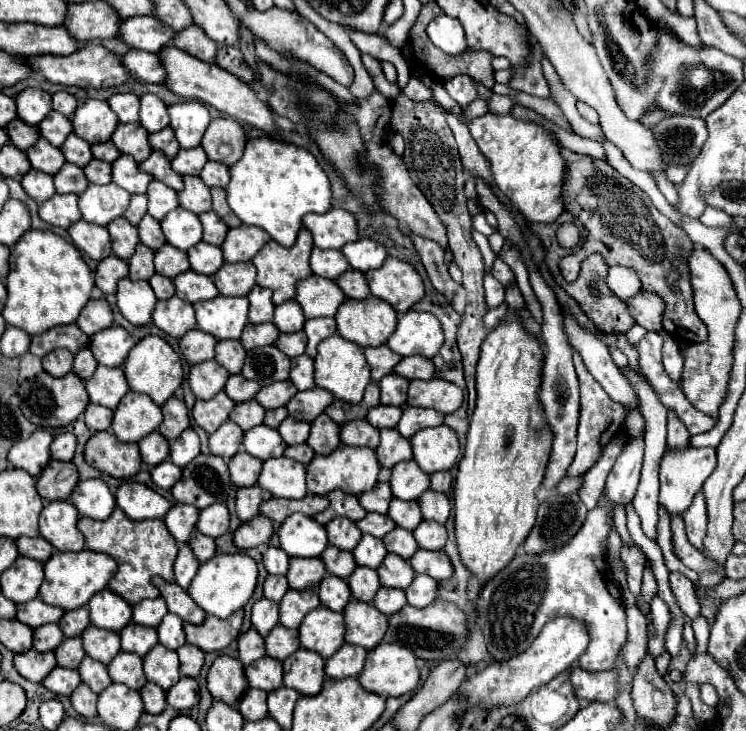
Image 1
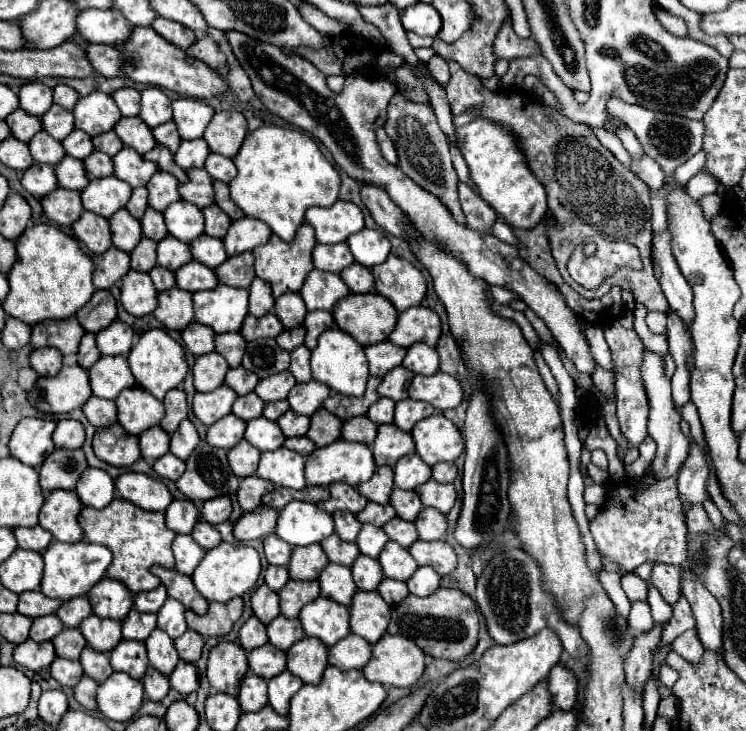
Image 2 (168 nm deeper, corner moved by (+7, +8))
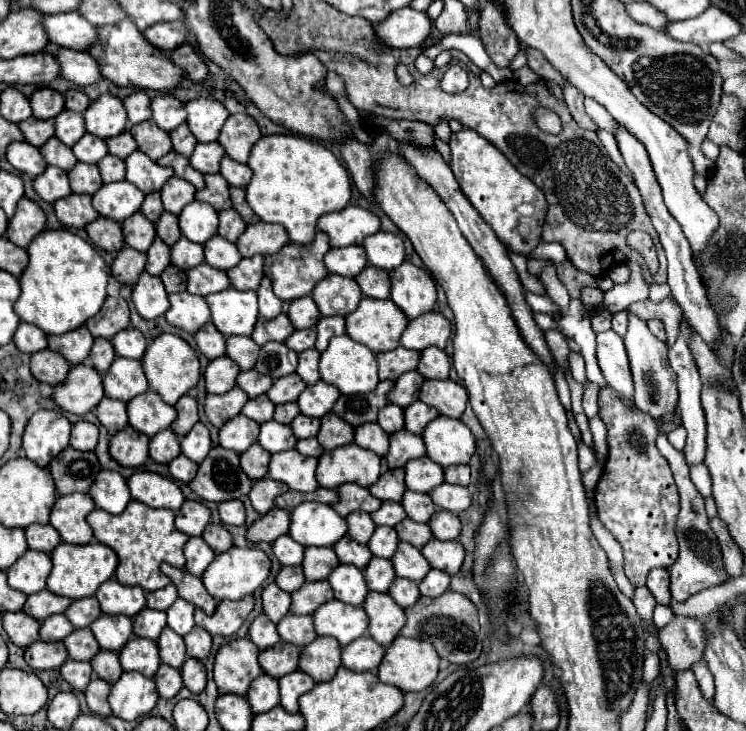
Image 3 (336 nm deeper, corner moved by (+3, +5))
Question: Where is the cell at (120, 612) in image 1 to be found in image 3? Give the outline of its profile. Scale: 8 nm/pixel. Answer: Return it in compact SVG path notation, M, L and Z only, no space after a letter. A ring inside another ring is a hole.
M107 580L97 590L97 600L105 614L135 616L145 608L145 590L139 586L123 586L117 580Z

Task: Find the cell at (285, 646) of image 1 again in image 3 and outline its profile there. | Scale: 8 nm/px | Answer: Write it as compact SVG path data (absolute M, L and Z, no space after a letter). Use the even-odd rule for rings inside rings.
M287 614L279 624L277 624L279 636L283 642L291 642L297 646L307 646L317 638L315 628L313 628L313 616L297 616L297 614Z

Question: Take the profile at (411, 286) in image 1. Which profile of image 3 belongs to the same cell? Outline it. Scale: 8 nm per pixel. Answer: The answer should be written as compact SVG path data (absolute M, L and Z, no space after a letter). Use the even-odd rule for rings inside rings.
M411 262L391 270L391 300L407 314L409 320L431 312L437 300L433 278Z

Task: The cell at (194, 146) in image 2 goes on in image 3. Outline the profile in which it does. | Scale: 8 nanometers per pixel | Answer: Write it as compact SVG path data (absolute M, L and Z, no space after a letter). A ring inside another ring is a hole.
M219 142L197 144L189 162L195 170L199 170L203 174L217 174L219 172L219 162L221 162L223 156L225 156L225 150Z

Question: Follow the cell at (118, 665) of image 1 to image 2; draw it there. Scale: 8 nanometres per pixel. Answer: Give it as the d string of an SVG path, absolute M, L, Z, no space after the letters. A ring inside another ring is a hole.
M119 641L119 645L109 653L113 671L123 671L133 679L143 679L147 671L147 651L143 641Z

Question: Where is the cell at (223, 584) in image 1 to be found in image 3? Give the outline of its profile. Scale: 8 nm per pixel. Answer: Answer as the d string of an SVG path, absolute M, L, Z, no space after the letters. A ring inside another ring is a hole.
M229 548L223 554L217 554L211 566L203 574L203 584L207 592L217 600L241 600L247 594L253 594L269 576L271 560L269 556L259 548Z

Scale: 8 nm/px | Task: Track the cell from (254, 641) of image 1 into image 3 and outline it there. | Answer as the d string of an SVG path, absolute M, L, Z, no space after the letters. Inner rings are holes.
M259 614L251 628L249 628L249 638L253 640L253 644L259 648L259 650L265 650L265 648L271 648L279 642L279 634L277 634L277 628L275 624L265 616L265 614Z

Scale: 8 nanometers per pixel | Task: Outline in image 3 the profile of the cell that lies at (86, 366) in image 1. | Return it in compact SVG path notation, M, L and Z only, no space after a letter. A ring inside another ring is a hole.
M95 338L95 344L89 354L89 362L95 366L95 370L99 370L99 374L105 374L105 370L111 366L113 360L115 360L115 348L111 346L111 342L105 338Z

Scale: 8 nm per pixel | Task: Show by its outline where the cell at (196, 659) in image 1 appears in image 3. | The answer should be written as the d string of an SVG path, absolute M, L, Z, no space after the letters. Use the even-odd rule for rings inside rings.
M195 626L187 636L185 636L185 646L187 646L187 656L189 658L199 658L205 660L209 650L211 650L211 634L199 626Z

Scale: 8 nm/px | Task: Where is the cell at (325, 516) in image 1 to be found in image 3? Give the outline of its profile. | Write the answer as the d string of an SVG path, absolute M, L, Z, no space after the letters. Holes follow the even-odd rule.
M343 484L339 486L339 502L333 506L335 512L347 516L356 510L363 510L369 514L379 510L381 500L371 496L371 492L359 484Z

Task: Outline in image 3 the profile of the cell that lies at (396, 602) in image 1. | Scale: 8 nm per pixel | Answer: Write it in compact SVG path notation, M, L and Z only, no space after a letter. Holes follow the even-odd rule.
M395 578L395 582L389 588L389 596L401 608L407 608L407 606L413 606L419 600L421 594L419 594L419 588L417 588L415 582L409 582L409 580L403 580L403 578Z

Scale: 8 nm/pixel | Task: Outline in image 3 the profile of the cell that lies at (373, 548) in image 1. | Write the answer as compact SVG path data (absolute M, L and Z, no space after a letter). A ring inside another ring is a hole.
M377 526L377 530L373 532L371 540L369 540L369 550L373 552L373 556L379 556L379 558L391 558L397 550L397 544L399 544L399 538L395 534L395 528L391 526Z

